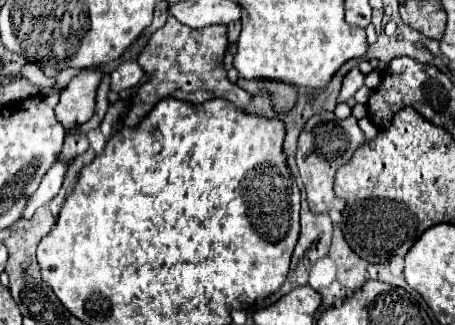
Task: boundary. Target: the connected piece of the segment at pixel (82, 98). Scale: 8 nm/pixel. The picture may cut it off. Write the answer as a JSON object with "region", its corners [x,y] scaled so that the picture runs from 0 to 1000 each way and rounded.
{"region":[[[187,212],[156,243],[121,329],[125,366],[138,378],[143,397],[156,397],[200,366],[200,354],[209,348],[213,268],[226,237],[231,225],[222,212]]]}

